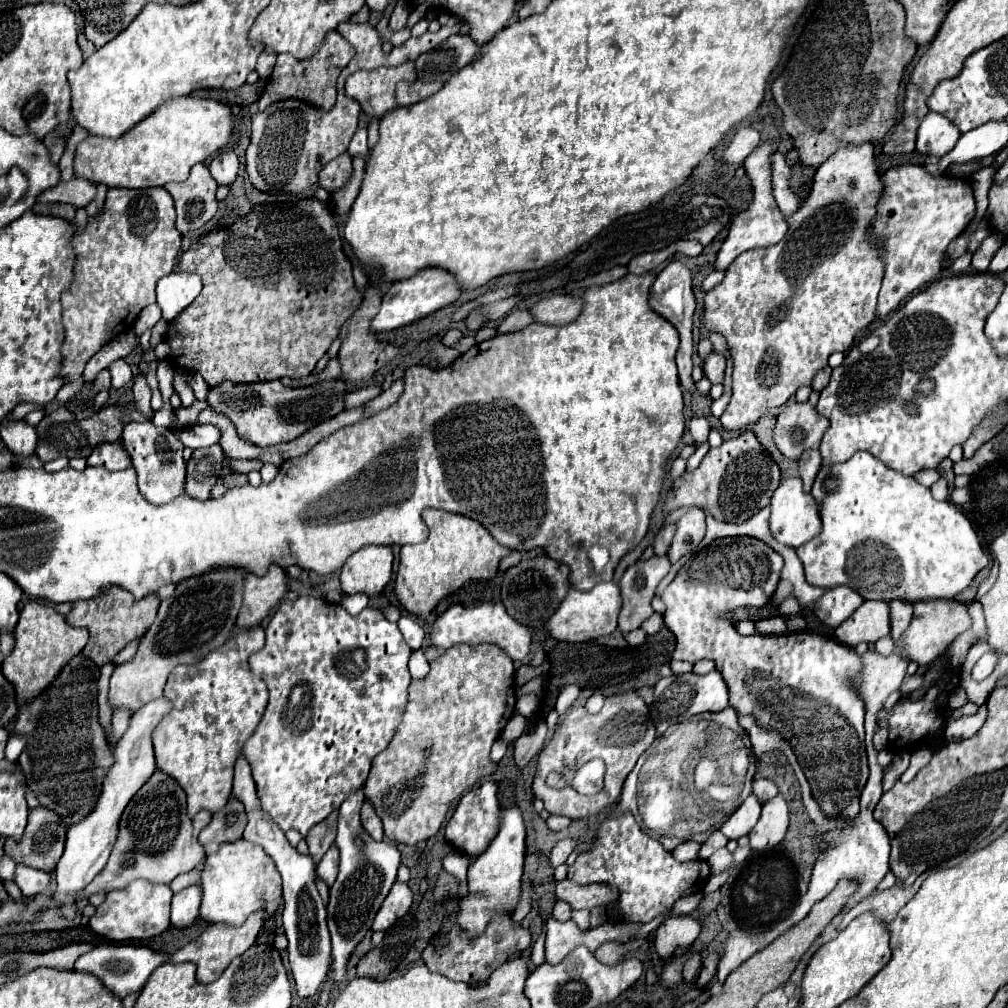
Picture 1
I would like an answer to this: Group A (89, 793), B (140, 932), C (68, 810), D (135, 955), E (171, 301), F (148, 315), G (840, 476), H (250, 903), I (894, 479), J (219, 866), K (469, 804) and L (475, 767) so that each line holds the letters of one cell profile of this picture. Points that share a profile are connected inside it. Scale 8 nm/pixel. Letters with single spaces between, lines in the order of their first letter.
A C
B
D
E
F
G I
H J
K
L

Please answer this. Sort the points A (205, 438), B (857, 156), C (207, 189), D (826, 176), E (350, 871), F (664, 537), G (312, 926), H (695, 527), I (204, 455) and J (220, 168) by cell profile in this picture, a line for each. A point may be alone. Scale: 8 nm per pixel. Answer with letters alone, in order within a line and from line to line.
A
B D
C
E
F
G
H
I
J

